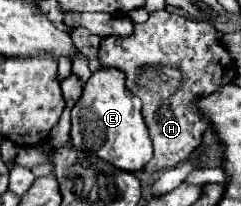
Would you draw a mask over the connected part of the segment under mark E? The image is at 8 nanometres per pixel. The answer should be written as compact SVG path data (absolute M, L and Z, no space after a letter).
M101 67L87 81L79 103L71 111L71 143L83 151L95 153L113 167L129 173L141 171L153 157L151 139L141 117L141 101L123 85L123 73Z

